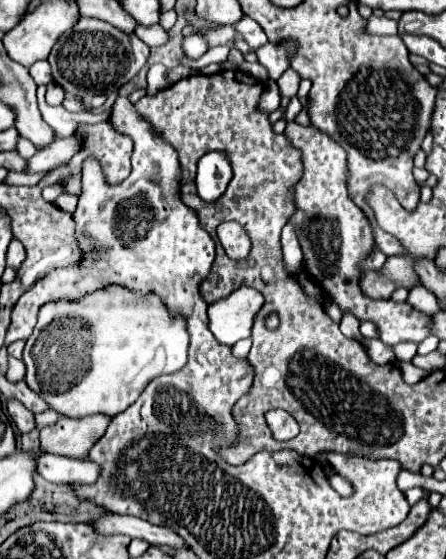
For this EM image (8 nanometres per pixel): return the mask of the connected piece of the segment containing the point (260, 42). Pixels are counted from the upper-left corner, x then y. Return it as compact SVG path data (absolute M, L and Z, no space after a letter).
M243 16L243 22L235 24L235 30L243 36L243 40L249 44L251 50L257 50L267 44L267 36L263 34L263 30L259 30L259 24L251 22L251 18L247 16Z

